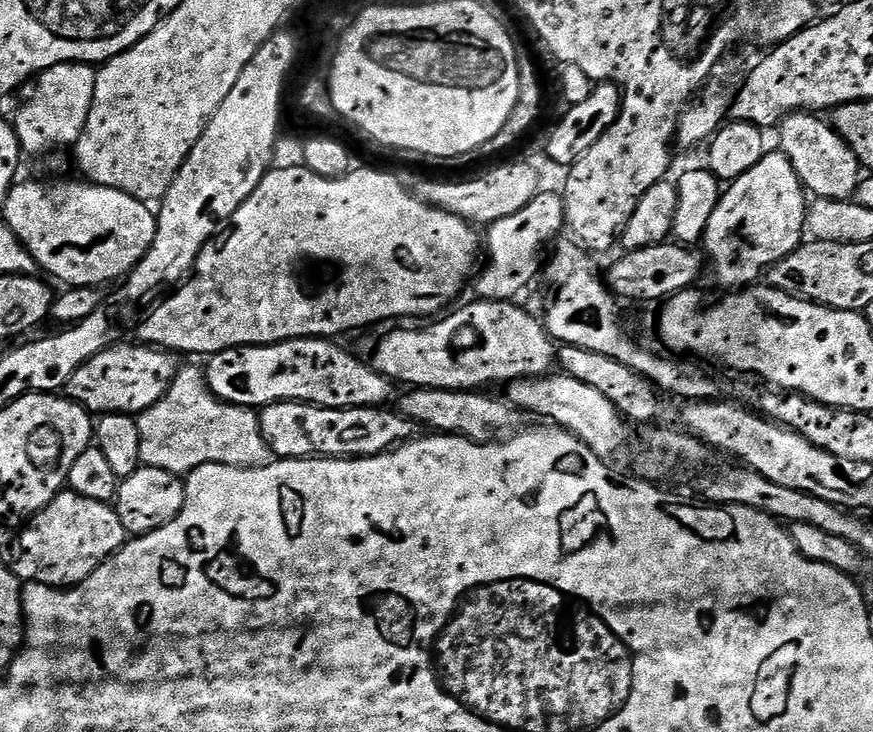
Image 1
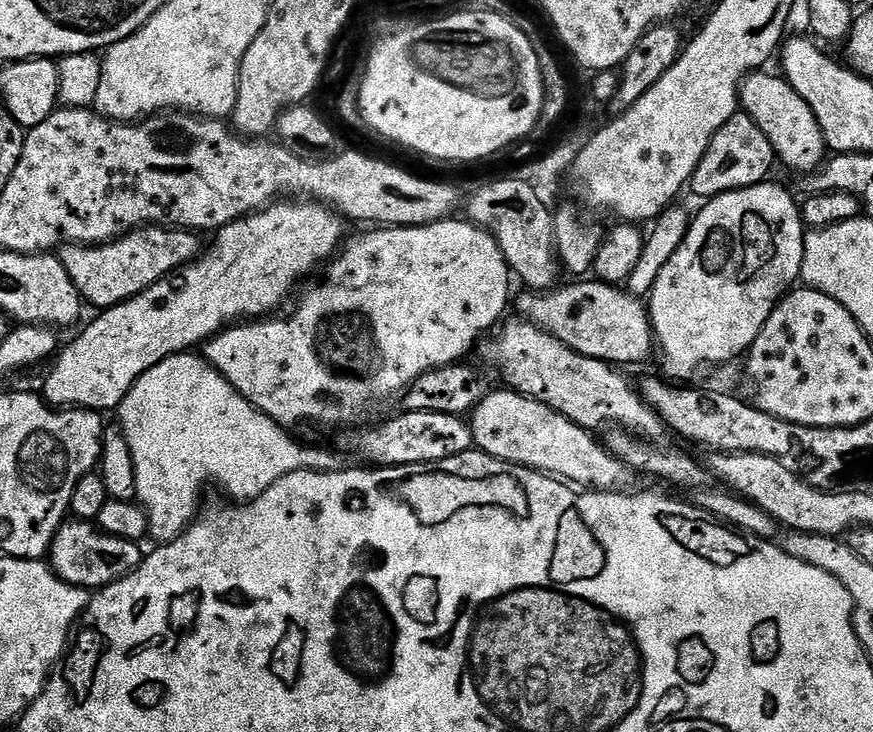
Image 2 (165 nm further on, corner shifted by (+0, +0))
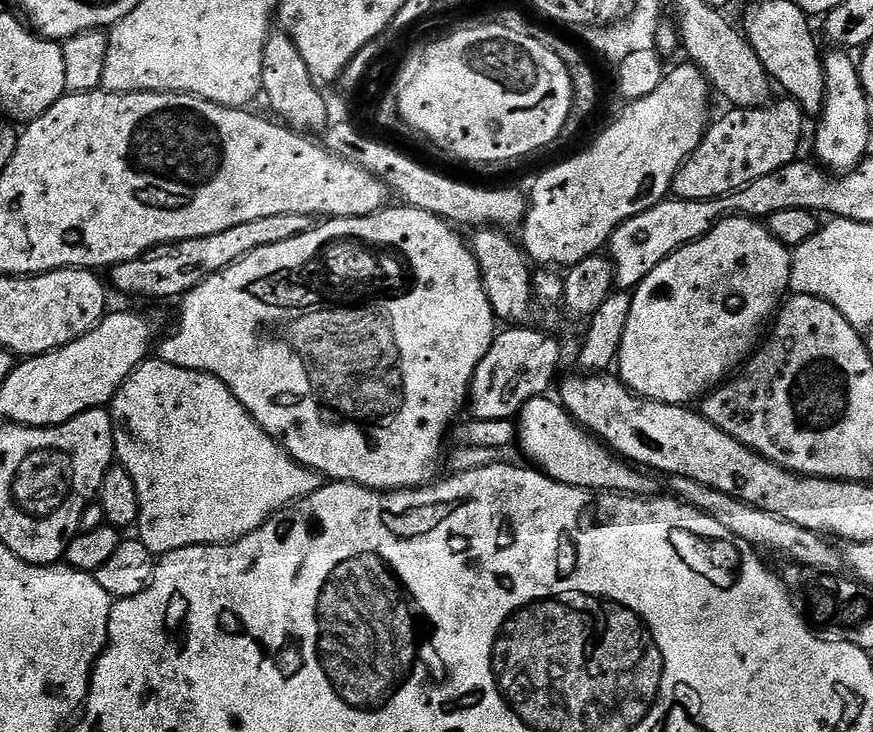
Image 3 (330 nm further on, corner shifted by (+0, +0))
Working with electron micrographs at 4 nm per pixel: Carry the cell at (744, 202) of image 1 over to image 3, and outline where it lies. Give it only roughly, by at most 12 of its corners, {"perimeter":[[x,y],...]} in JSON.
{"perimeter":[[730,216],[632,292],[618,379],[691,405],[757,347],[792,252]]}

